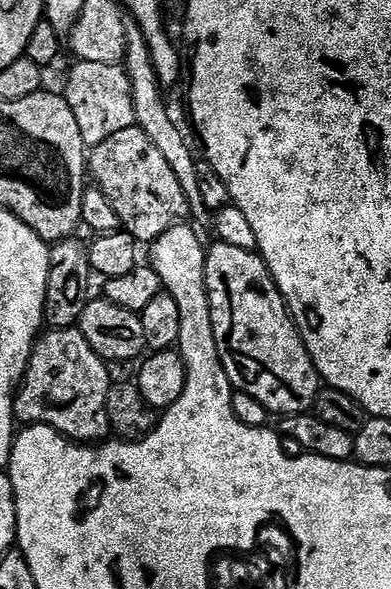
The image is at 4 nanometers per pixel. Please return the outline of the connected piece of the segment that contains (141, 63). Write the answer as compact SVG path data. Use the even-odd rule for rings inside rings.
M134 33L129 36L124 66L130 75L131 81L134 83L133 93L137 126L141 127L144 133L148 133L152 137L152 141L158 146L160 153L164 153L168 165L172 165L172 169L186 193L191 212L195 216L197 214L207 214L208 208L202 196L200 166L198 167L193 153L190 152L189 145L186 144L185 133L178 128L177 121L170 116L170 111L166 108L165 101L162 100L164 87L160 82L159 71L155 67L155 59L151 55L151 45L147 43L147 40L141 34Z

